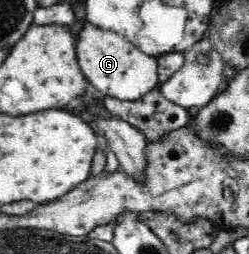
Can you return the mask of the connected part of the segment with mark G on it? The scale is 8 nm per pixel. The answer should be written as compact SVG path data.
M86 23L78 33L76 57L86 79L106 96L116 97L122 101L135 101L146 93L157 89L159 73L155 57L138 51L130 41L116 33L104 33L94 25Z

